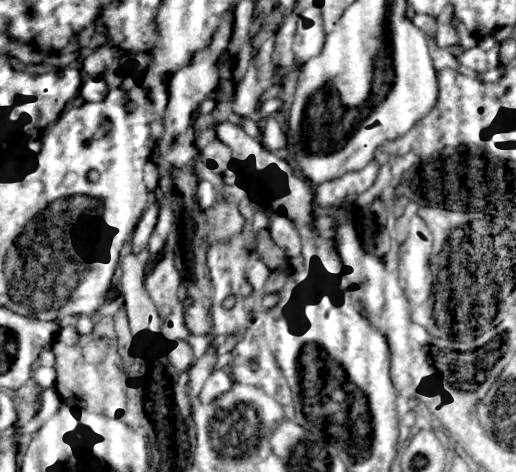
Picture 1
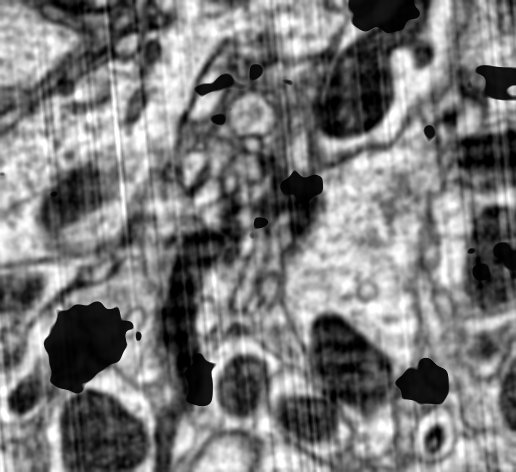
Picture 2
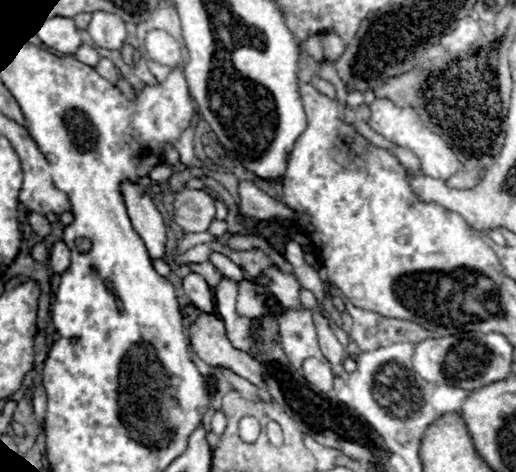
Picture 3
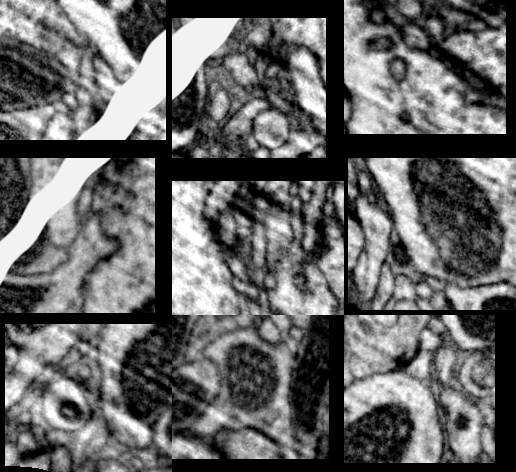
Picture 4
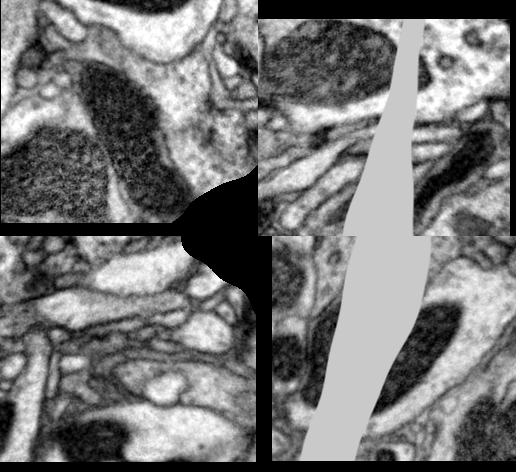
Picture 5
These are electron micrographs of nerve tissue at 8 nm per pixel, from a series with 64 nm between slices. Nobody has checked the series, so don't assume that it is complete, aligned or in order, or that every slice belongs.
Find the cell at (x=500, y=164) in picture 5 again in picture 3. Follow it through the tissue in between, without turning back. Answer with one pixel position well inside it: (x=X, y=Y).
(x=232, y=270)

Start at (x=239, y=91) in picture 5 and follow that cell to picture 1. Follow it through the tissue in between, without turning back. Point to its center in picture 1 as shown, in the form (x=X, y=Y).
(x=509, y=49)

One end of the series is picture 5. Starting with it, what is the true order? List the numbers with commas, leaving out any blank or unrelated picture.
5, 1, 4, 3, 2

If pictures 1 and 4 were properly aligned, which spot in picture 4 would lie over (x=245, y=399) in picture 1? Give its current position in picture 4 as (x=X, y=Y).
(x=238, y=348)

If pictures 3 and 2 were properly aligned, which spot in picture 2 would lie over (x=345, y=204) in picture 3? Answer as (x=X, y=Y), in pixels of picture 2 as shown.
(x=353, y=227)

